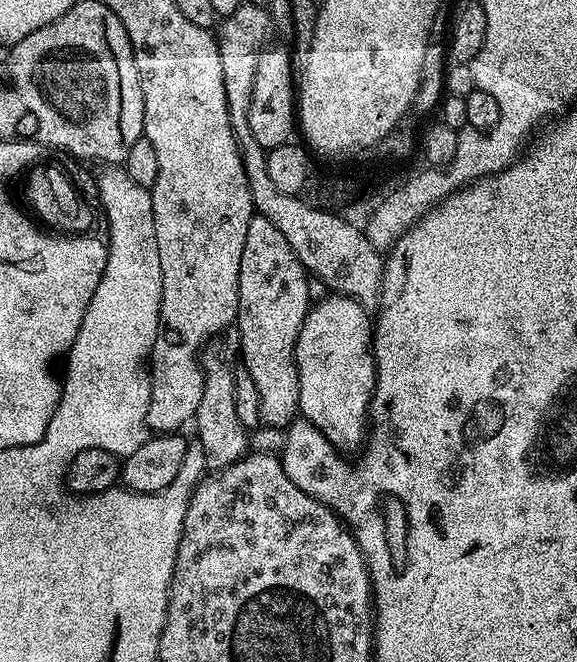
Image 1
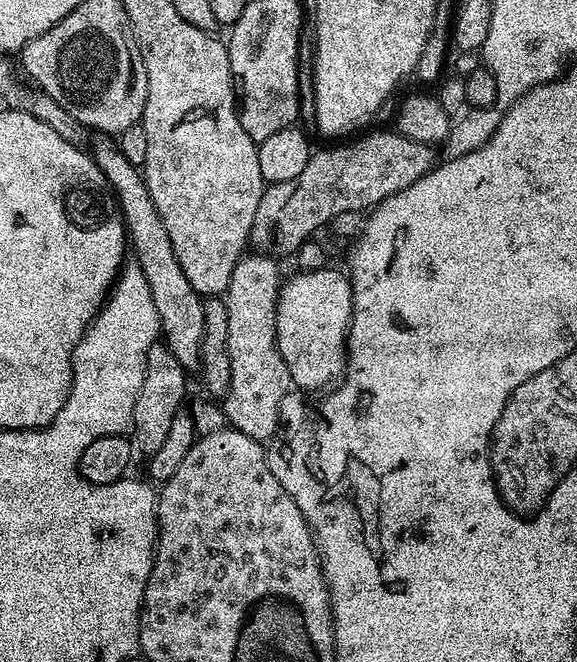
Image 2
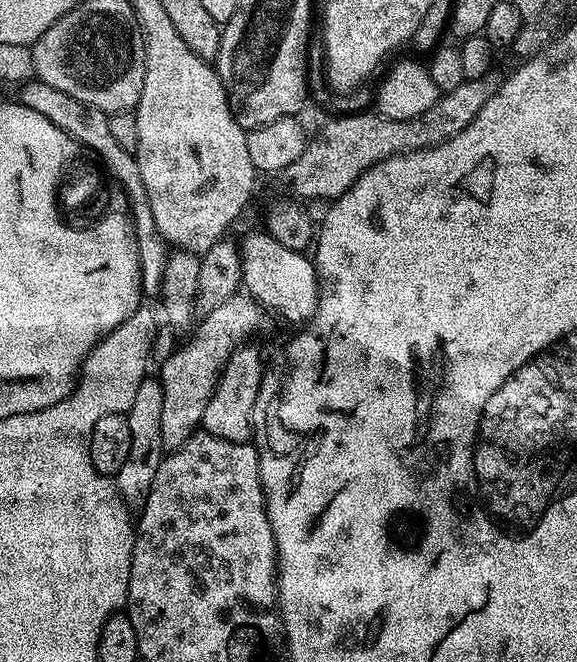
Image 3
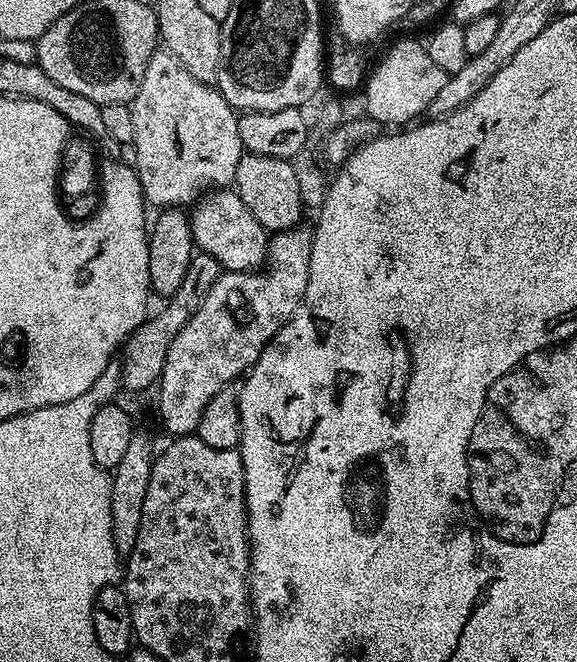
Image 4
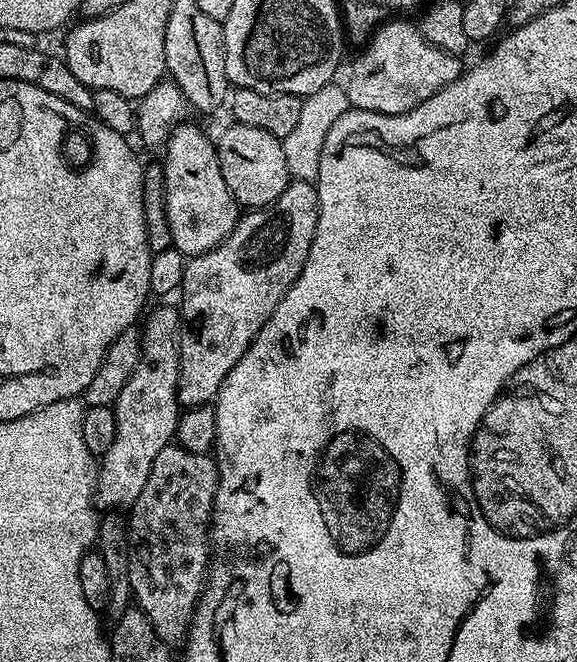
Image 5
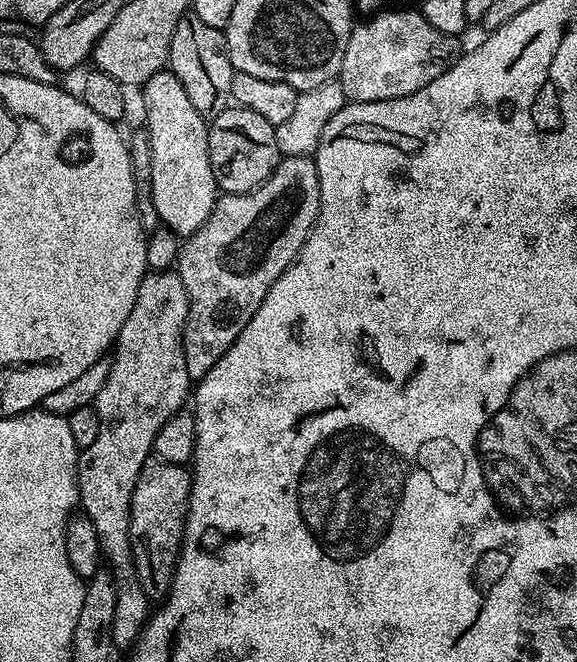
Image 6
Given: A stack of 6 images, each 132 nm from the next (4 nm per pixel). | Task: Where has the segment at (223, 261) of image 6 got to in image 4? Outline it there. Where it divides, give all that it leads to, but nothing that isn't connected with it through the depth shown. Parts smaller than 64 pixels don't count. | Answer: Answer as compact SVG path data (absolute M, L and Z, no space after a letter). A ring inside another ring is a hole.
M297 226L277 232L268 241L268 258L262 270L221 271L206 298L166 350L166 362L158 381L160 424L169 437L191 436L210 398L239 381L262 350L298 310L310 278L311 227Z

